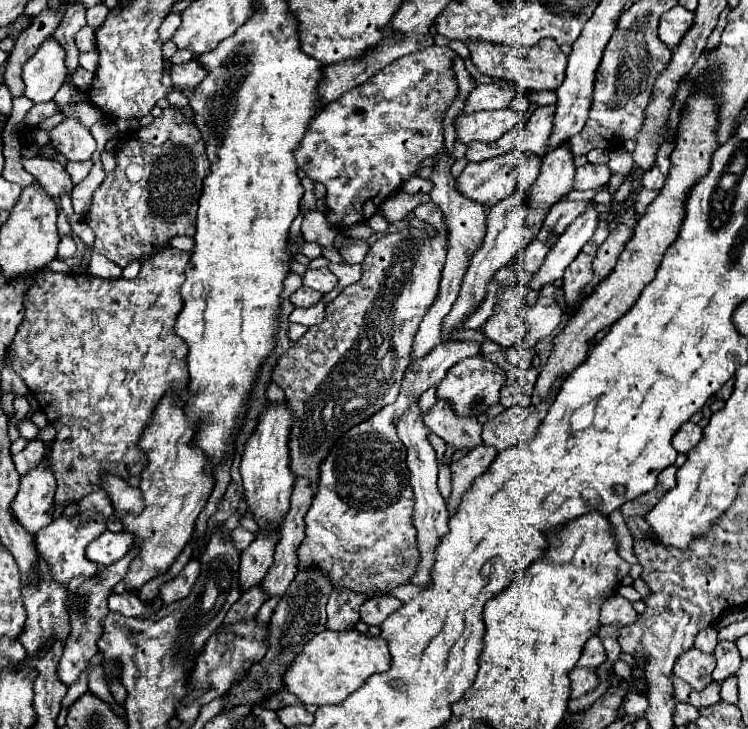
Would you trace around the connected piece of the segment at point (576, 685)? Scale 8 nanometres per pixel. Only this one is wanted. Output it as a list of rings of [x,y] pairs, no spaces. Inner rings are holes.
[[[575,667],[575,669],[571,669],[569,681],[571,681],[571,697],[573,699],[589,693],[591,689],[595,689],[599,685],[595,669],[579,669],[579,667]]]

